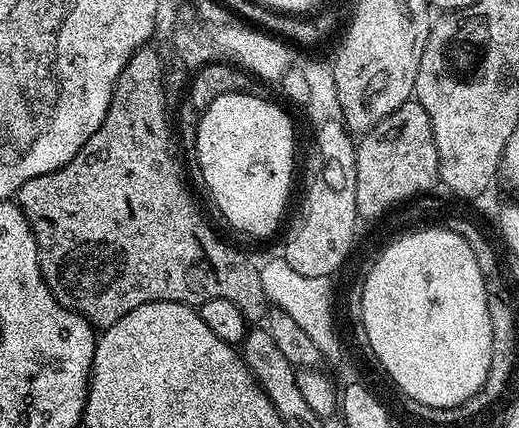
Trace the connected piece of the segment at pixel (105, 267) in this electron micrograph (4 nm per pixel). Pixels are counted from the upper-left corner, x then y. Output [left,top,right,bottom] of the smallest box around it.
[16,48,268,330]

